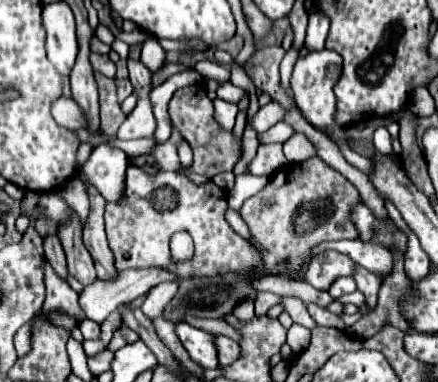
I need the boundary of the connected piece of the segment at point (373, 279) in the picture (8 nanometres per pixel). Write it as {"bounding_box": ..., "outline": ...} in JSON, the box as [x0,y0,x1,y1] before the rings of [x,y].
{"bounding_box":[352,264,380,310],"outline":[[[356,264],[356,268],[354,268],[354,270],[356,270],[356,272],[352,274],[352,278],[354,278],[354,282],[356,282],[358,290],[360,290],[360,292],[366,296],[366,302],[370,304],[370,310],[374,310],[374,306],[376,306],[376,300],[378,300],[380,278],[378,278],[376,274],[368,272],[366,268],[358,266],[358,264]]]}

